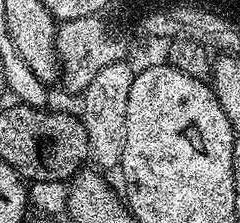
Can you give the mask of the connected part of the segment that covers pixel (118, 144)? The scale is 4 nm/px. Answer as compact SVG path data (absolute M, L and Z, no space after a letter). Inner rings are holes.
M111 62L111 66L103 66L95 78L91 78L91 86L83 93L85 105L79 109L81 121L85 123L89 139L89 160L98 169L120 169L123 158L123 142L127 142L127 98L131 94L131 82L135 71L123 62Z

